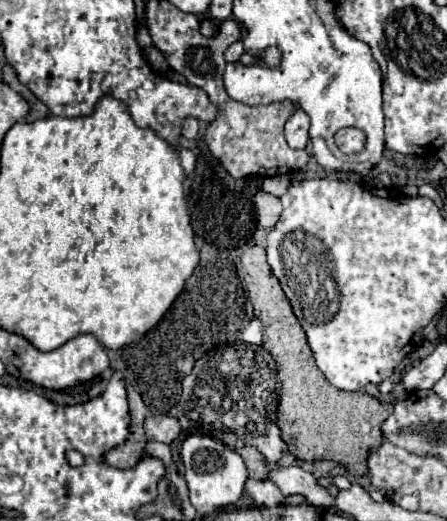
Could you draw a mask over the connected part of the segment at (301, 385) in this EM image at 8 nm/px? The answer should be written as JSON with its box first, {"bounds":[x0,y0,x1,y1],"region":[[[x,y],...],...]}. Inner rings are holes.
{"bounds":[240,246,392,476],"region":[[[252,246],[242,254],[240,262],[244,266],[246,290],[254,306],[254,316],[264,326],[262,346],[272,354],[278,368],[278,378],[282,382],[276,418],[288,452],[294,458],[306,462],[334,460],[346,466],[350,474],[364,476],[368,472],[366,458],[382,442],[380,426],[392,412],[392,404],[382,404],[376,398],[362,392],[344,394],[342,390],[328,386],[324,374],[316,370],[316,364],[312,362],[312,350],[308,350],[308,342],[304,338],[304,330],[292,314],[290,302],[284,296],[278,278],[274,278],[266,262],[266,250],[262,246]]]}

